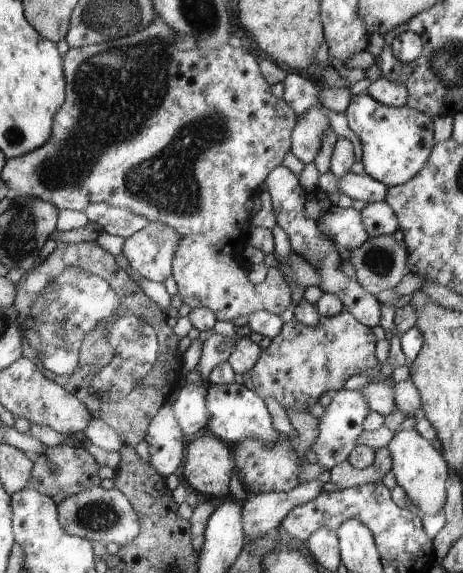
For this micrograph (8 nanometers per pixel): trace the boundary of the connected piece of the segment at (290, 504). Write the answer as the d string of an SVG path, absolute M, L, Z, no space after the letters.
M316 478L301 482L288 493L254 494L252 498L240 502L246 542L276 530L291 509L307 504L319 496L324 491L323 484Z

